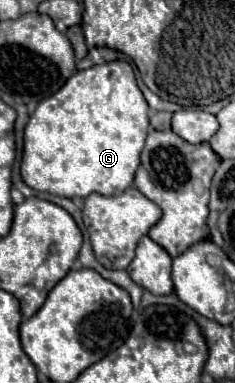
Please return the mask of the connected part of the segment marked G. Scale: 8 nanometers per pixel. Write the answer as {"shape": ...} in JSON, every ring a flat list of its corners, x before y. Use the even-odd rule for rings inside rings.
{"shape":[[108,61,90,69,76,71,58,93,42,99,24,129,24,155,20,173,26,185,60,197,88,197,90,193,120,195,134,181,140,165,148,123,148,103,136,85,132,67,126,61]]}

